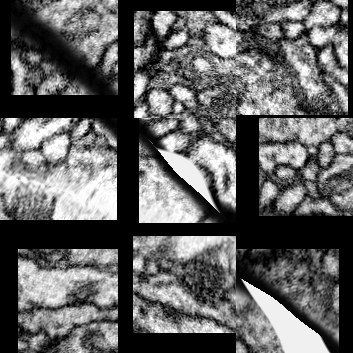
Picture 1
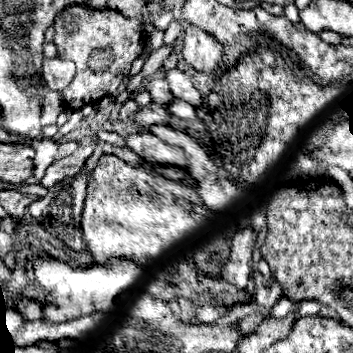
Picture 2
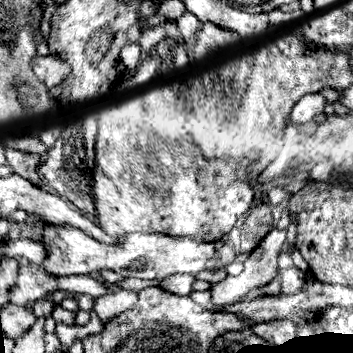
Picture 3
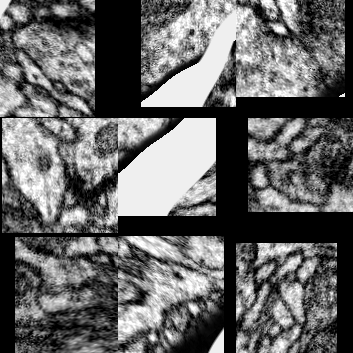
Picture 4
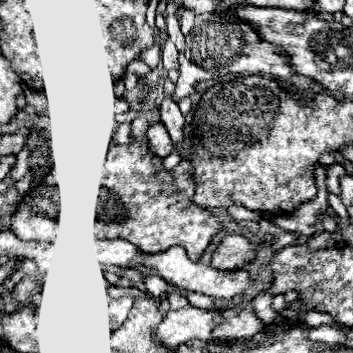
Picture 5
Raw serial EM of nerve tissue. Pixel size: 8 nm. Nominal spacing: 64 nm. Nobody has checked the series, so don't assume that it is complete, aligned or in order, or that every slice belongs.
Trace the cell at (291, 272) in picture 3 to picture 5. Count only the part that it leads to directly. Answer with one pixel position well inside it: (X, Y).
(240, 326)

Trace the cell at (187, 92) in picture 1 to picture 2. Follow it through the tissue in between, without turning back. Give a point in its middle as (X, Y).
(181, 82)

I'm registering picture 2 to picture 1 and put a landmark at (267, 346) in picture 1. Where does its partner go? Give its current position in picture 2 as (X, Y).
(294, 269)

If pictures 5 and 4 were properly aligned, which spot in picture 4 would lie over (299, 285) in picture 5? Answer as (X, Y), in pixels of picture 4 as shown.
(59, 71)

